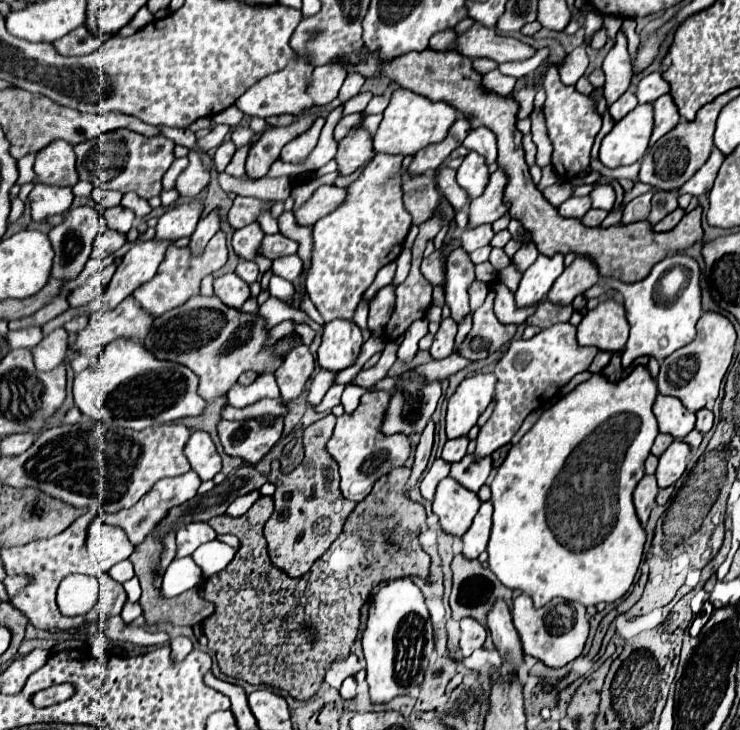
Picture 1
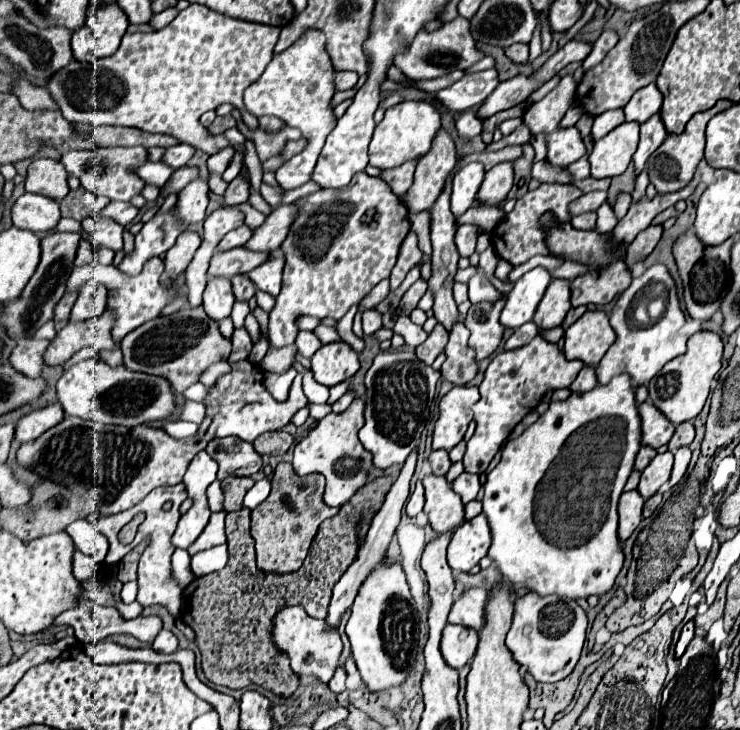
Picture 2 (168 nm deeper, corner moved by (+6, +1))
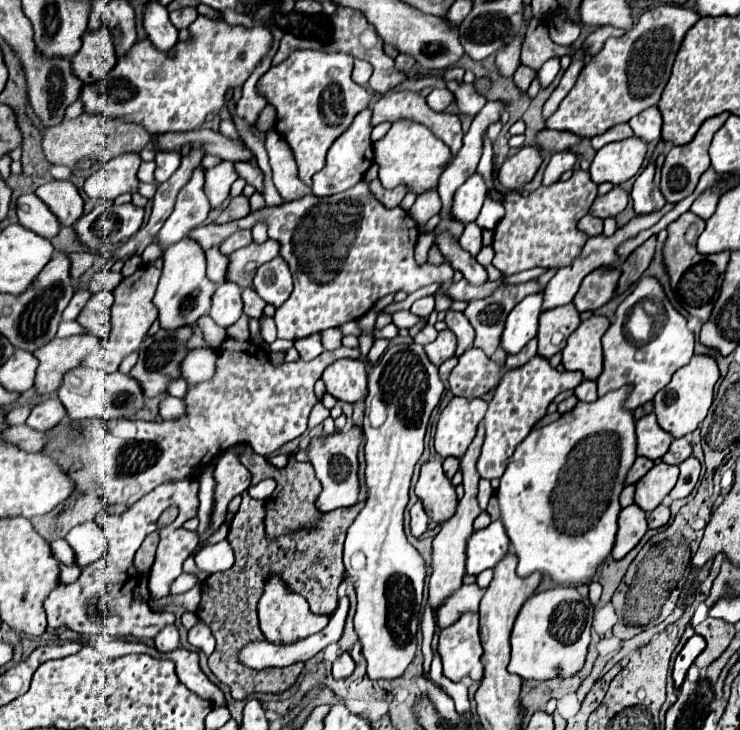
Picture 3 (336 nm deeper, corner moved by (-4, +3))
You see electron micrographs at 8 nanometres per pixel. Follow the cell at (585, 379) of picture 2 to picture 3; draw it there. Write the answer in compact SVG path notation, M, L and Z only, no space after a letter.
M584 380L576 390L574 390L574 396L582 402L594 402L598 396L596 396L596 382L592 380Z

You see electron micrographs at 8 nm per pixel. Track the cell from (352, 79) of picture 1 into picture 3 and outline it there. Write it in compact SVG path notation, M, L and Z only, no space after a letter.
M354 60L354 70L352 70L352 80L356 84L368 84L368 78L372 74L372 66L364 60Z

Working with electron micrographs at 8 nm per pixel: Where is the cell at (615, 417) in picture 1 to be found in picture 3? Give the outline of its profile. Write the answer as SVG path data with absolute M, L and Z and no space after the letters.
M624 386L610 390L596 402L578 402L576 408L560 416L560 420L532 430L530 436L516 448L510 466L500 478L496 498L500 502L502 524L518 556L520 576L542 572L556 584L582 582L592 578L600 562L610 556L618 530L618 494L622 492L626 472L636 458L634 416L632 412L622 410L622 402L628 392L630 386Z

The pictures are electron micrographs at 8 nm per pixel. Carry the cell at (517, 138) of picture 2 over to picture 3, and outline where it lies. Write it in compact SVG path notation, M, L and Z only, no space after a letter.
M660 4L644 12L632 30L622 38L610 38L604 48L592 56L582 68L574 88L546 120L546 126L558 132L572 132L580 138L594 138L656 106L670 78L680 42L696 22L698 16L694 10L674 4Z

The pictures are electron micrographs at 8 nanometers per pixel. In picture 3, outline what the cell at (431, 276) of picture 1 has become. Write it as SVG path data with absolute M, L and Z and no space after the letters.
M426 296L426 298L420 298L412 304L410 312L416 314L416 316L430 316L430 312L434 310L434 296Z

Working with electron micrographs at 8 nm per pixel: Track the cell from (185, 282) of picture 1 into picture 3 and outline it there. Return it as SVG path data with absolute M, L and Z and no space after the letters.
M148 264L146 268L142 266L130 278L124 278L113 290L114 302L111 308L110 340L106 344L102 344L98 352L92 352L86 358L86 366L98 368L98 370L110 374L110 372L118 370L122 358L126 358L128 354L132 354L140 348L140 342L144 340L148 328L154 324L154 320L158 316L158 310L154 310L154 304L152 304L154 290L158 286L158 274L160 274L160 270L154 264Z

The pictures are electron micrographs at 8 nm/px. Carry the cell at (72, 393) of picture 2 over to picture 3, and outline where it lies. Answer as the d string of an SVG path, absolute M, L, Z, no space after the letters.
M80 366L66 372L64 382L58 390L58 398L66 408L66 416L70 420L86 420L86 418L100 418L100 420L114 420L124 418L138 412L146 398L142 398L142 390L138 390L138 382L134 378L124 376L122 372L106 374L96 368Z

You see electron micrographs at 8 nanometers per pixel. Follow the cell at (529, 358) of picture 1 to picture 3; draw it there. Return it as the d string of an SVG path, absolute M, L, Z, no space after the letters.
M534 356L528 364L506 370L502 382L498 384L492 402L488 404L488 412L484 416L486 424L486 440L482 446L482 454L478 458L478 472L486 480L502 478L516 446L530 434L530 430L546 416L550 402L564 390L572 390L582 382L578 372L558 372L554 370L548 360Z

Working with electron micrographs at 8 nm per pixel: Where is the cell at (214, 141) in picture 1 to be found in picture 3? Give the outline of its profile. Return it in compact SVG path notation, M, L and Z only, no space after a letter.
M158 152L156 154L156 172L154 172L156 186L166 182L178 166L180 166L180 154L176 154L176 152Z

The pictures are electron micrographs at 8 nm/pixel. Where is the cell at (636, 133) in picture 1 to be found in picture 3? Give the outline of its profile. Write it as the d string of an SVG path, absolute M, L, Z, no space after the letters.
M628 138L622 142L612 142L604 146L602 150L596 152L592 166L590 166L590 176L594 184L602 182L612 182L622 184L630 180L642 166L646 156L646 142L640 138Z

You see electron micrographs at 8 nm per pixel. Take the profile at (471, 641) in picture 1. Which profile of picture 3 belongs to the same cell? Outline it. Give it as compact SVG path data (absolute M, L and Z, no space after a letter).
M464 612L452 626L444 628L438 638L438 654L442 658L442 674L460 682L462 678L472 678L480 682L484 668L480 662L482 644L478 636L478 614Z

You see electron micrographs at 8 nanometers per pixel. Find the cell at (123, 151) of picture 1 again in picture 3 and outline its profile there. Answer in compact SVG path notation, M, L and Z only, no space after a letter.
M122 154L106 166L102 166L96 174L86 178L84 182L84 194L94 200L108 200L112 202L116 196L124 192L136 192L138 188L138 166L140 166L138 154Z

